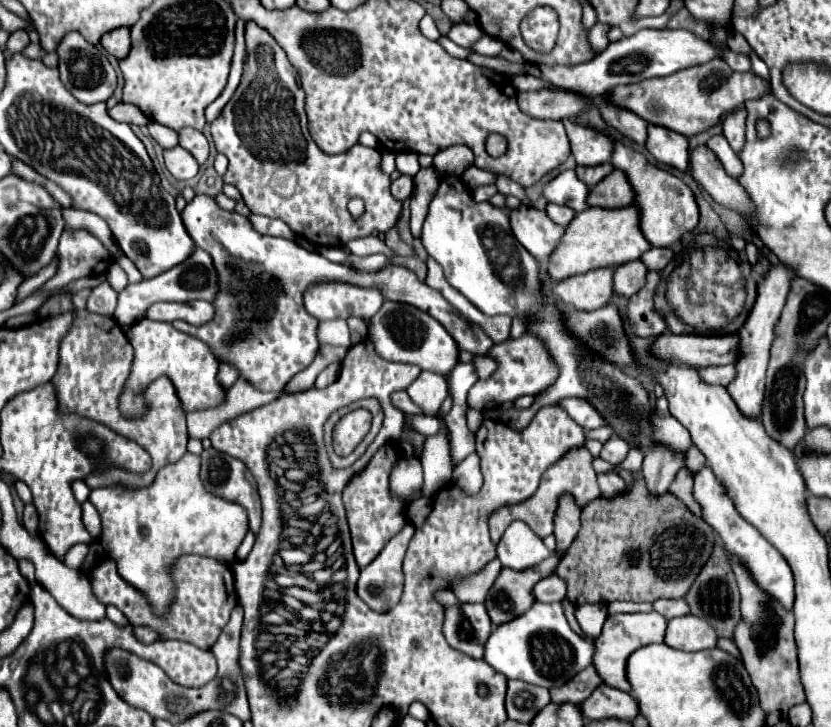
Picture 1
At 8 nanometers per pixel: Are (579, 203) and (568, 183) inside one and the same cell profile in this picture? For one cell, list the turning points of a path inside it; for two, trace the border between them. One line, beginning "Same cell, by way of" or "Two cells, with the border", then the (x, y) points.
Same cell, by way of (579, 202)

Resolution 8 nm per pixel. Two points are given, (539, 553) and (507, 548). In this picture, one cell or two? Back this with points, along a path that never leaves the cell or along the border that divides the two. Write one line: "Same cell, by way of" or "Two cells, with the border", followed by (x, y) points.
Same cell, by way of (523, 554)

